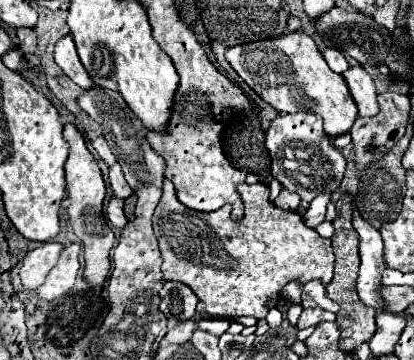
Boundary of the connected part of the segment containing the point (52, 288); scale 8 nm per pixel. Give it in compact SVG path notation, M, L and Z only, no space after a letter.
M69 244L63 248L59 262L53 266L53 270L47 274L47 280L37 290L43 300L55 300L73 288L79 272L79 250L79 244Z

